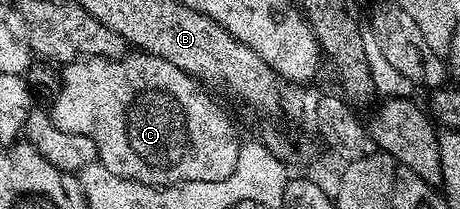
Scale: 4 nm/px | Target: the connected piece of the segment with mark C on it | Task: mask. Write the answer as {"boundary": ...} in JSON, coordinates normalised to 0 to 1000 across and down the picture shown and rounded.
{"boundary":[[[291,239],[252,287],[228,287],[222,268],[191,268],[176,287],[161,287],[133,330],[130,359],[135,407],[126,435],[126,464],[104,517],[113,584],[122,584],[122,603],[130,603],[130,622],[148,641],[183,641],[183,660],[200,660],[200,679],[209,679],[213,780],[243,813],[243,833],[261,833],[261,852],[293,861],[317,880],[324,900],[365,900],[372,880],[398,880],[400,871],[478,871],[513,813],[522,656],[509,617],[507,584],[491,560],[489,526],[463,478],[467,464],[437,397],[426,392],[422,368],[400,354],[400,335],[374,316],[374,297],[320,249]]]}

